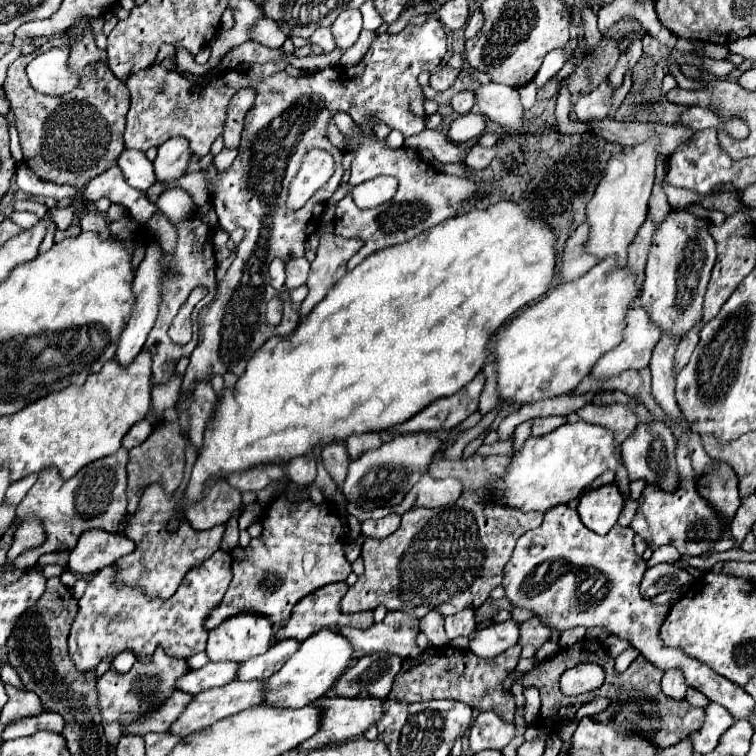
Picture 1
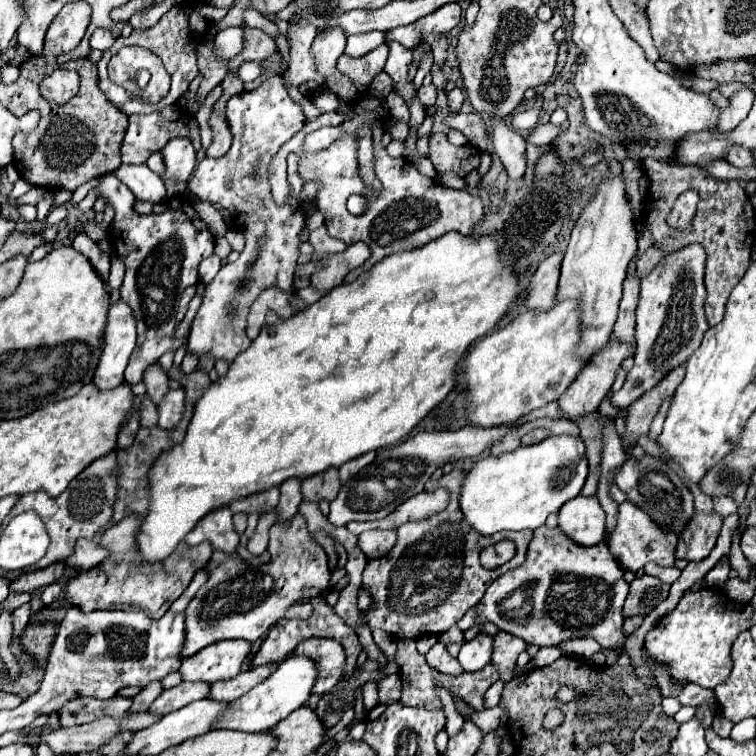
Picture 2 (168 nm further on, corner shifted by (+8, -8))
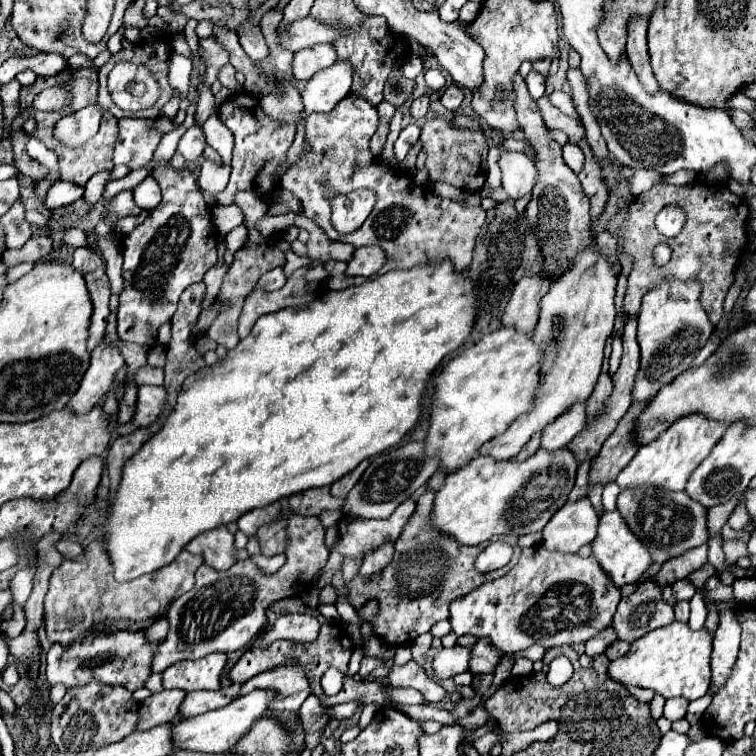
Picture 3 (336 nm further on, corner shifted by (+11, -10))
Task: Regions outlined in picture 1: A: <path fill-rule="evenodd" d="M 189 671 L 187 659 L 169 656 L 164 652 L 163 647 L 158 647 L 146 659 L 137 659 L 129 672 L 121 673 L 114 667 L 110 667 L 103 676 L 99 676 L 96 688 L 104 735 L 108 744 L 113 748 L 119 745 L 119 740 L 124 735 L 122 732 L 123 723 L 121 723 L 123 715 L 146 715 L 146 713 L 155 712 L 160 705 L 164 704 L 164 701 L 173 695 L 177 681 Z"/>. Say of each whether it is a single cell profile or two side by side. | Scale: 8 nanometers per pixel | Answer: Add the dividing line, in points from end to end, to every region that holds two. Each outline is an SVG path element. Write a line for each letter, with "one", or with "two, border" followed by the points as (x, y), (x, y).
A: one

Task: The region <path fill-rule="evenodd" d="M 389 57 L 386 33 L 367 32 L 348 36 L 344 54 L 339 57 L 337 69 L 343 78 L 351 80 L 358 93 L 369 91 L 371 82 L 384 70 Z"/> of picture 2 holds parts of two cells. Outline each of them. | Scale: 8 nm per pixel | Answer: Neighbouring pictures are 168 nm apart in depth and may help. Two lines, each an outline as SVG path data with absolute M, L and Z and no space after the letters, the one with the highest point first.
M380 31L355 34L348 36L344 54L351 58L362 58L383 43L386 43L386 33Z
M383 43L362 58L351 58L342 54L337 62L337 69L341 71L343 78L353 82L358 93L366 93L374 78L384 70L388 57L389 45Z

